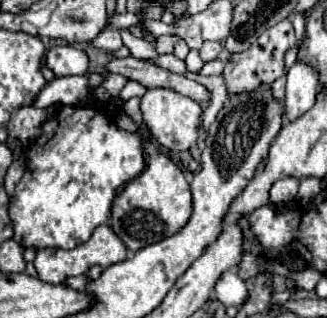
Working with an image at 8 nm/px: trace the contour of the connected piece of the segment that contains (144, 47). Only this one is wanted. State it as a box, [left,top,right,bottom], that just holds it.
[120,29,158,59]

